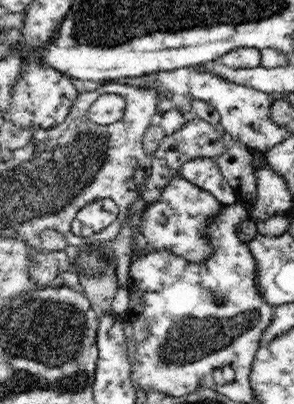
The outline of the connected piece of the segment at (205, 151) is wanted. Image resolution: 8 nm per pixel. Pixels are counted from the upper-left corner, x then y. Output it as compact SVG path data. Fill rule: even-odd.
M198 117L190 120L184 124L180 130L176 130L174 134L165 135L162 138L158 148L154 150L154 154L150 156L152 161L152 174L149 177L149 181L146 183L146 189L143 192L144 201L146 205L154 204L158 200L160 194L162 194L163 188L172 177L180 176L179 168L186 162L198 157L208 157L213 159L226 152L227 144L221 137L221 134L205 120Z

